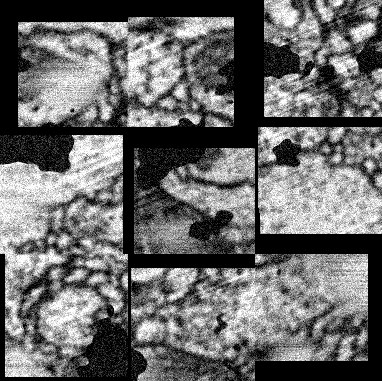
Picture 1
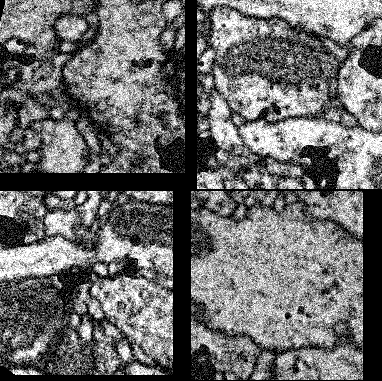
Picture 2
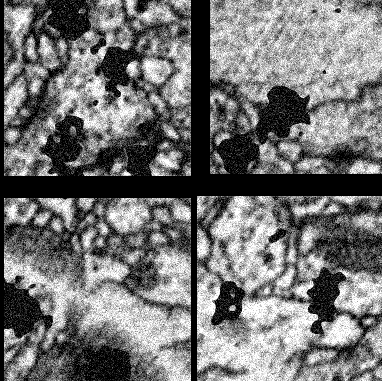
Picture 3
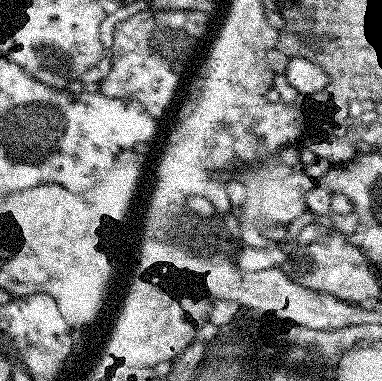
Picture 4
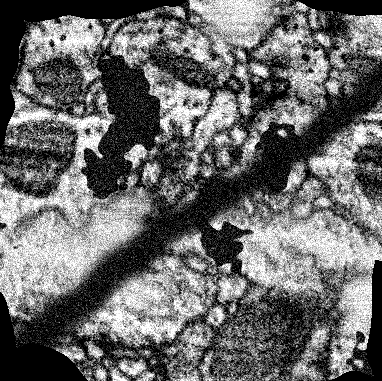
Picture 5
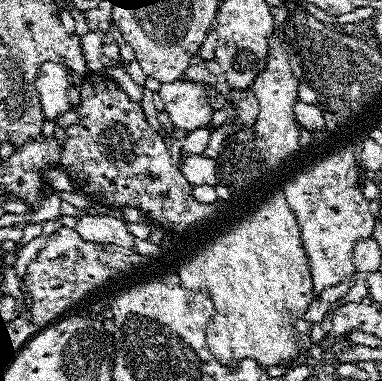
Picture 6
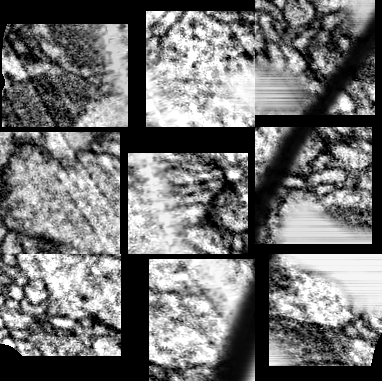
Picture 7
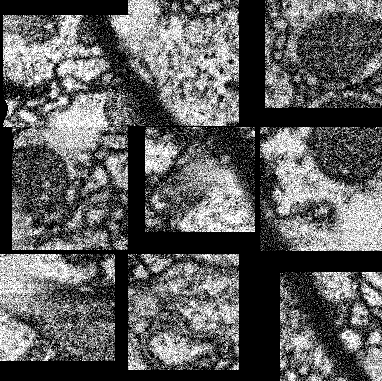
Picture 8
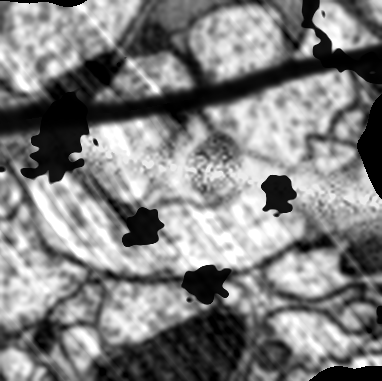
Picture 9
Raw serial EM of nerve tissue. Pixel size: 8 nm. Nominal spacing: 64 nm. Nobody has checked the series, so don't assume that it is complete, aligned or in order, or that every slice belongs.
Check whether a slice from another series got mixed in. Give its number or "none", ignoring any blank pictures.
9

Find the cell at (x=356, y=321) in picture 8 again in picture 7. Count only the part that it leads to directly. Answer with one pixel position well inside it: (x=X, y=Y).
(x=10, y=247)

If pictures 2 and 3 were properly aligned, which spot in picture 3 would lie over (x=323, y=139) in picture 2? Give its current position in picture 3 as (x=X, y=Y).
(x=286, y=317)

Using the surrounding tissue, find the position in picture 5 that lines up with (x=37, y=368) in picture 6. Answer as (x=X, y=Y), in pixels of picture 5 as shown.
(x=62, y=26)

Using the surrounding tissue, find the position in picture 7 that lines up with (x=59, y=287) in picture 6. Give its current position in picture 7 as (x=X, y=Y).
(x=219, y=49)

